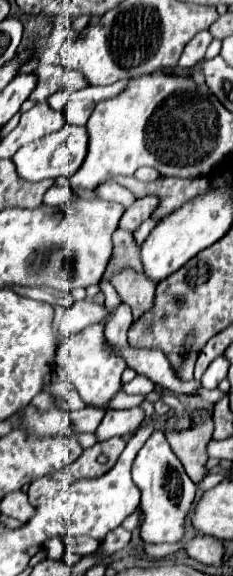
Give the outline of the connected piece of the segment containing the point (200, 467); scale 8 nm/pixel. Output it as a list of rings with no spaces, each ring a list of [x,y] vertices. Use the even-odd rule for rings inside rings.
[[[200,412],[200,416],[204,418],[204,422],[194,424],[190,430],[184,430],[184,432],[170,432],[176,418],[170,418],[168,426],[166,426],[168,428],[166,438],[170,442],[170,448],[180,458],[186,474],[190,476],[190,480],[194,484],[198,484],[208,472],[206,470],[206,462],[208,462],[206,444],[212,440],[212,432],[214,432],[214,424],[208,418],[208,414]]]

